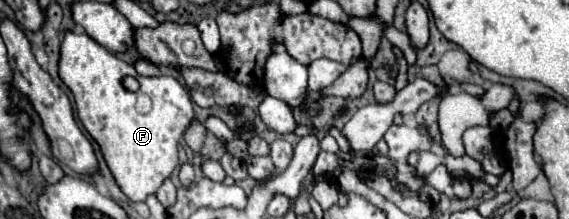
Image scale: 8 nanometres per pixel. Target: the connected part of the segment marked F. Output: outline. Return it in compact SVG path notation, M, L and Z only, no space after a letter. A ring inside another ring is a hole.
M70 30L64 32L60 48L60 78L72 90L78 118L98 142L122 192L134 202L144 202L178 164L178 140L194 118L188 90L172 76L140 76L132 64L110 54L110 50L96 44L88 34L76 34ZM126 76L134 76L140 82L138 92L130 92L122 86ZM140 94L148 94L152 100L152 108L146 114L136 110L136 98Z

